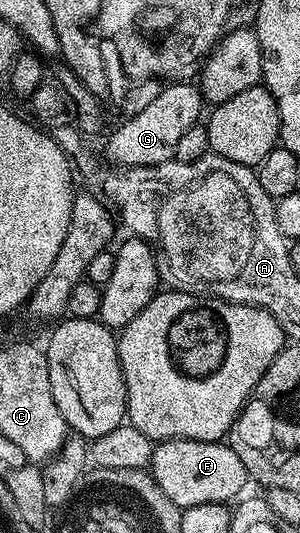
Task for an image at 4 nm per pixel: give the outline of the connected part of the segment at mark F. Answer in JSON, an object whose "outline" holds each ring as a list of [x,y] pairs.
{"outline":[[[169,438],[166,442],[156,443],[151,473],[163,488],[163,496],[180,508],[195,504],[232,503],[245,482],[250,481],[247,468],[243,468],[243,460],[239,460],[224,441],[200,442],[190,438]]]}

